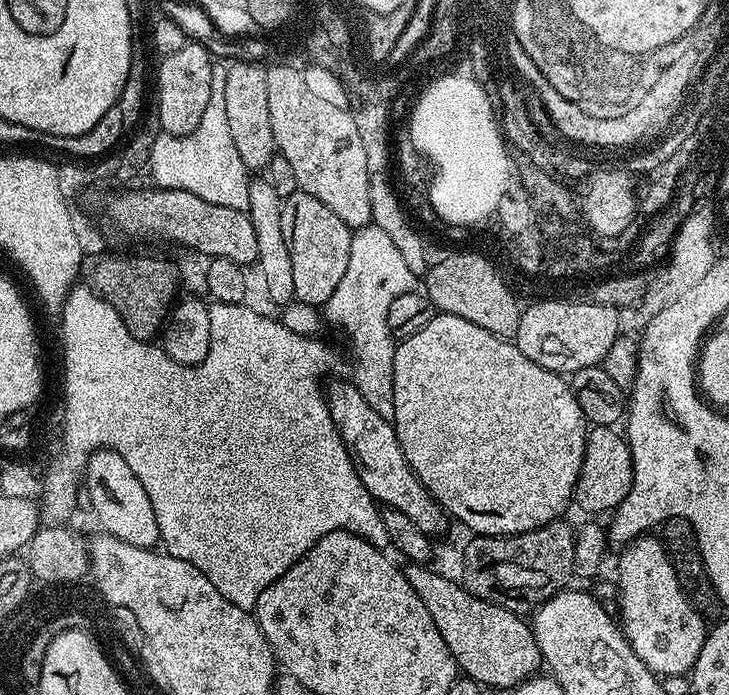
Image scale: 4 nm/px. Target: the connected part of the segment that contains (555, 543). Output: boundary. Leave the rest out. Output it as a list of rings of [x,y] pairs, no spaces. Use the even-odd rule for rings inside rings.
[[[558,519],[553,524],[547,524],[538,530],[530,530],[513,536],[473,535],[472,541],[464,544],[464,587],[478,598],[502,606],[511,612],[535,613],[541,604],[547,602],[552,596],[558,595],[559,592],[565,591],[569,587],[568,579],[573,579],[574,576],[572,567],[574,566],[576,532],[570,525],[564,523],[563,519]]]

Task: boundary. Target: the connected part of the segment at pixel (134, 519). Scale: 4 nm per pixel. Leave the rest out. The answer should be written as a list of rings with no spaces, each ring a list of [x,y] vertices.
[[[100,448],[90,454],[88,465],[84,468],[83,487],[88,492],[88,500],[92,503],[92,512],[103,531],[110,533],[122,542],[130,542],[130,546],[155,549],[160,544],[158,518],[154,518],[154,506],[150,506],[150,498],[146,498],[146,490],[142,490],[142,482],[134,478],[134,470],[122,462],[122,454],[109,448]]]

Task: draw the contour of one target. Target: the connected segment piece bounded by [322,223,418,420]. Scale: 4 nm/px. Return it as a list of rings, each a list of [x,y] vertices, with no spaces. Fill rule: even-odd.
[[[371,223],[353,231],[346,274],[342,274],[338,290],[334,290],[322,306],[323,319],[337,324],[348,335],[348,344],[356,359],[352,364],[351,383],[356,385],[366,402],[370,402],[370,406],[374,406],[374,410],[387,420],[391,420],[394,414],[394,354],[397,341],[390,334],[386,314],[390,314],[390,302],[394,302],[398,294],[414,292],[417,288],[418,278],[410,266],[406,266],[402,254],[398,254],[398,246],[394,246],[386,230]]]

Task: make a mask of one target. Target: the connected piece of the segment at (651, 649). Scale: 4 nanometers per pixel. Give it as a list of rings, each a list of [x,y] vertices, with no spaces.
[[[641,534],[637,536],[635,540],[631,540],[629,544],[623,545],[621,552],[624,553],[620,556],[620,616],[618,612],[618,623],[623,631],[624,637],[630,642],[634,654],[638,654],[638,658],[642,658],[644,665],[650,669],[651,672],[655,672],[657,677],[683,676],[691,673],[694,662],[698,658],[698,650],[702,650],[702,642],[706,635],[706,620],[694,605],[688,601],[688,595],[684,592],[683,586],[680,585],[680,576],[676,573],[676,568],[668,556],[667,547],[665,547],[659,539],[657,540],[658,541],[652,537],[652,534]]]

